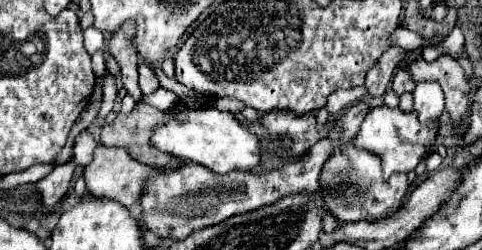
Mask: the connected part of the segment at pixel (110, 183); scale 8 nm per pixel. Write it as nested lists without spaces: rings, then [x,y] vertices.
[[[99,145],[93,155],[93,161],[83,169],[83,177],[87,183],[87,193],[91,197],[113,199],[113,201],[125,205],[135,217],[141,217],[141,207],[139,207],[141,187],[143,187],[145,179],[151,175],[151,171],[157,171],[157,169],[159,167],[151,167],[151,165],[143,165],[143,163],[133,161],[133,157],[127,155],[127,151]]]

